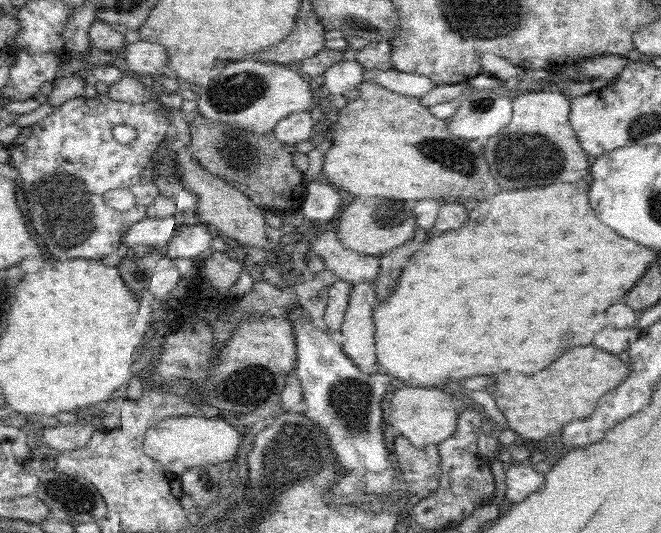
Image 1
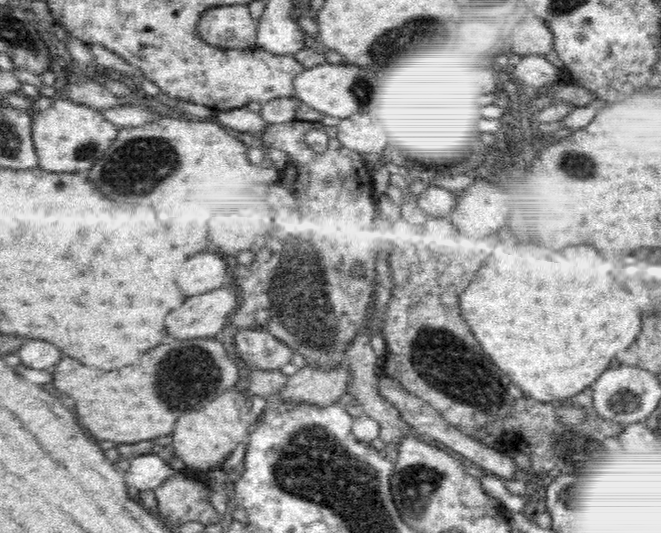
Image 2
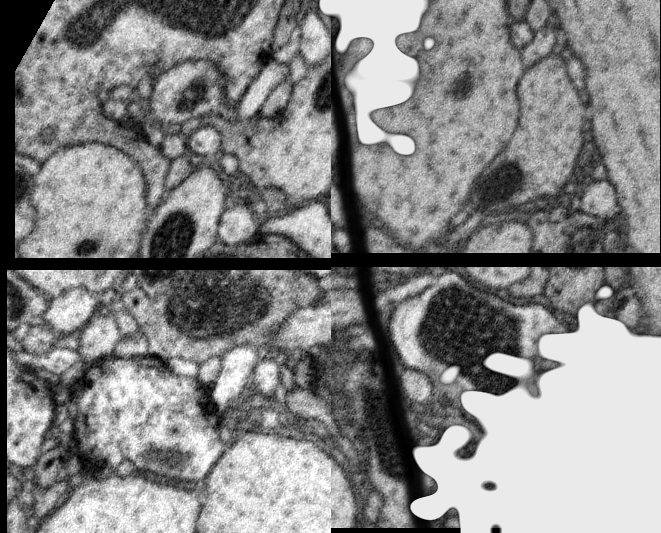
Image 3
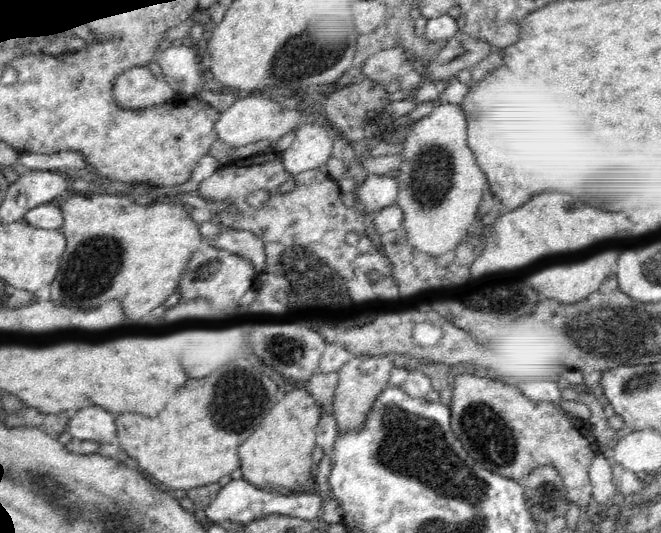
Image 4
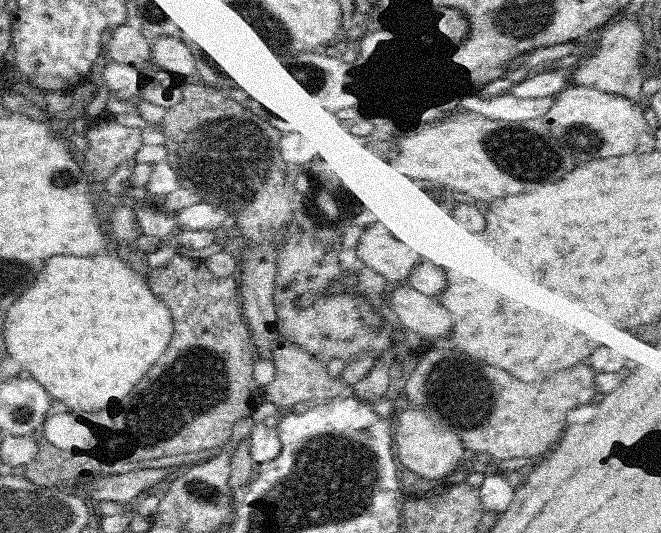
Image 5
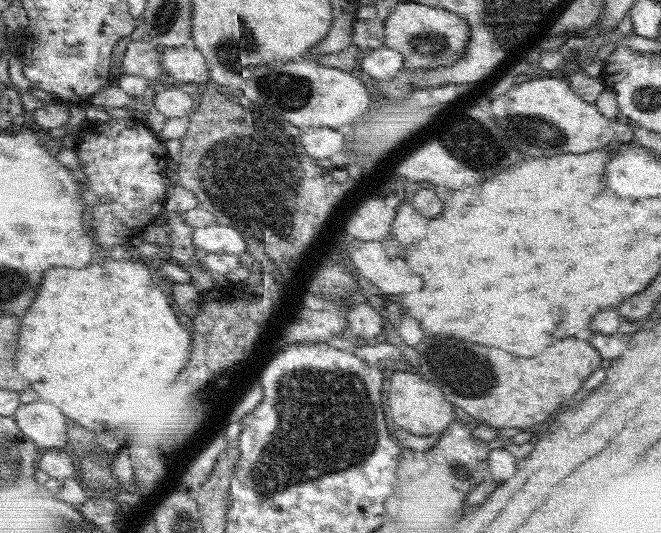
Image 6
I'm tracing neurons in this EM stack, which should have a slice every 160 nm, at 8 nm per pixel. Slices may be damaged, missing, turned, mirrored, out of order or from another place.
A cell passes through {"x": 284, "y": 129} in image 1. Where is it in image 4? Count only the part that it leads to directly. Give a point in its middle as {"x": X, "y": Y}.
{"x": 312, "y": 147}

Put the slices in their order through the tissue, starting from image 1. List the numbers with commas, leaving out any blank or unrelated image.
1, 3, 6, 5, 2, 4

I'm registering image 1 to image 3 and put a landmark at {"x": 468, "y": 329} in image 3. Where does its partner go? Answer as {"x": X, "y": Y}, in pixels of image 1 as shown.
{"x": 354, "y": 422}

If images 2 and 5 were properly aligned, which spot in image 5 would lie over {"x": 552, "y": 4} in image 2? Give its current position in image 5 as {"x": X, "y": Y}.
{"x": 111, "y": 11}

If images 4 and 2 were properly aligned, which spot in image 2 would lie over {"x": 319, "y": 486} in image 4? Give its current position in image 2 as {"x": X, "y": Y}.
{"x": 235, "y": 482}

